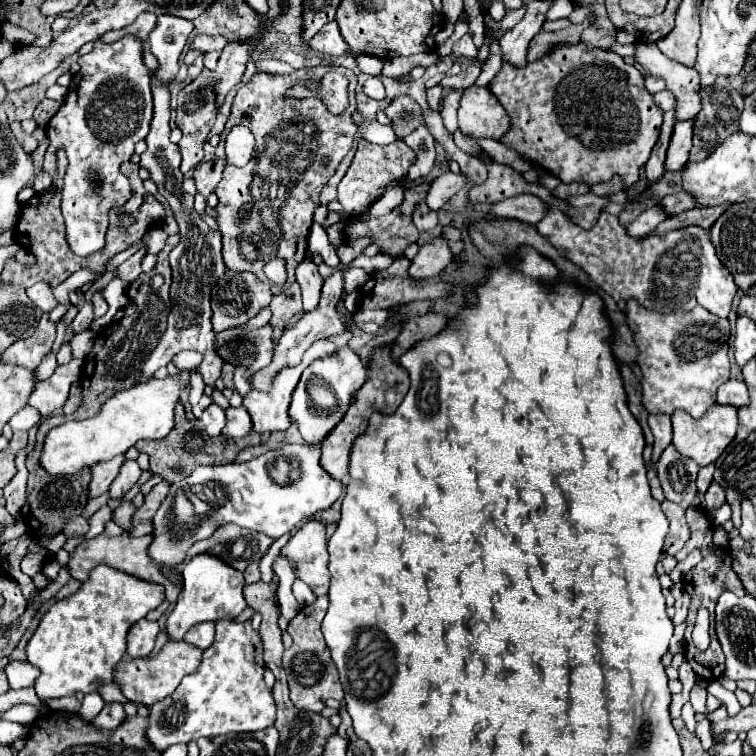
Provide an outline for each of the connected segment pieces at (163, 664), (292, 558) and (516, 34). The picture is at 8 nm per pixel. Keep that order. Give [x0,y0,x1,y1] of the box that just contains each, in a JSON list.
[[115,641,203,705],[281,519,329,597],[499,1,551,67]]

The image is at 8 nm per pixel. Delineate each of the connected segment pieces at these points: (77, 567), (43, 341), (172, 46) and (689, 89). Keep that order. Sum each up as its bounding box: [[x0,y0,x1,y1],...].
[[67,535,181,603],[1,315,55,369],[149,15,193,85],[637,43,701,119]]

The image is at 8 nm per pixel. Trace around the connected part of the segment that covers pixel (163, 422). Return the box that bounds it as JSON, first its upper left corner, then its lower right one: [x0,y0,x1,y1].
[41,371,191,475]

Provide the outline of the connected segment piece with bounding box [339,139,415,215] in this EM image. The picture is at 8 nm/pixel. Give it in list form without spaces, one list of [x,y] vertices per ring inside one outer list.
[[[361,139],[357,145],[353,163],[339,183],[339,203],[343,205],[345,213],[357,215],[357,213],[365,211],[381,195],[381,189],[389,181],[395,181],[407,173],[407,169],[411,167],[413,161],[415,161],[415,151],[401,139],[393,141],[391,145],[375,145],[375,143]]]

